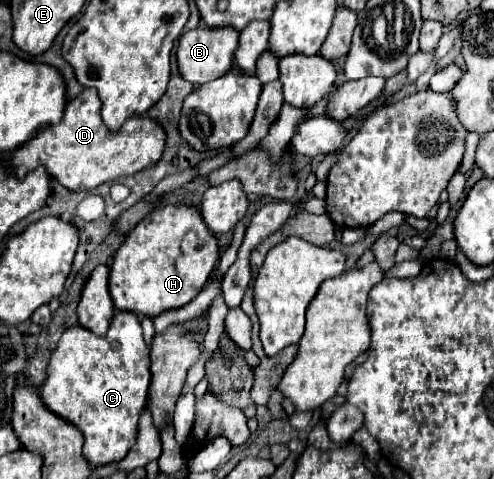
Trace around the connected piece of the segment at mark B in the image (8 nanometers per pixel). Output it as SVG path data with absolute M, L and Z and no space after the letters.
M198 26L196 30L186 32L180 38L178 50L176 50L180 76L192 82L194 86L202 86L210 80L224 76L232 68L232 54L236 50L236 38L238 38L238 32L234 30L206 30L206 26Z

